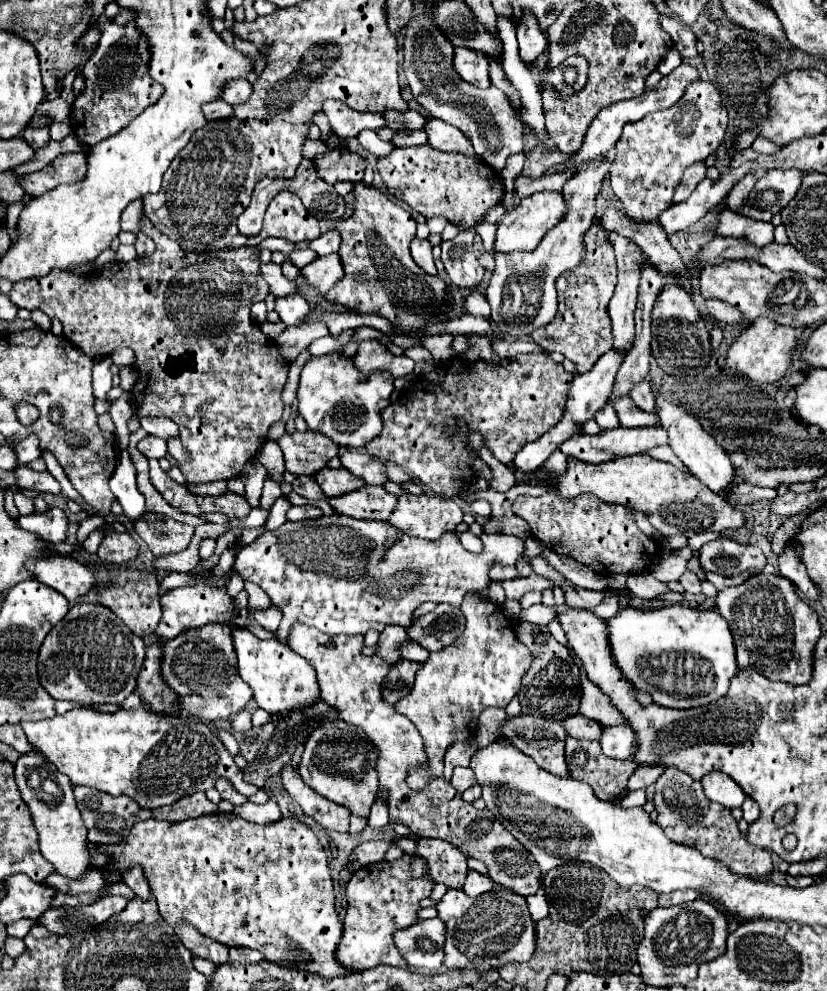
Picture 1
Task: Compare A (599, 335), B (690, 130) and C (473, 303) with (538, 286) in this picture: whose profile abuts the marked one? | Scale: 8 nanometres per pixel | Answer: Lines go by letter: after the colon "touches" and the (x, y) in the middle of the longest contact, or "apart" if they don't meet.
A: touches (560, 275)
B: touches (613, 160)
C: touches (489, 305)

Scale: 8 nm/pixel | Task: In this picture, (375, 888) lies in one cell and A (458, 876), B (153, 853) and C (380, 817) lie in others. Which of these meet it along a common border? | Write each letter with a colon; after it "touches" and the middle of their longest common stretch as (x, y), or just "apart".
A: touches (425, 868)
B: touches (337, 948)
C: apart

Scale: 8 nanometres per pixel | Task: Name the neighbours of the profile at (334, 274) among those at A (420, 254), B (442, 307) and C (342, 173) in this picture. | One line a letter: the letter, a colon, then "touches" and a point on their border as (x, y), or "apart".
A: apart
B: touches (340, 277)
C: apart

